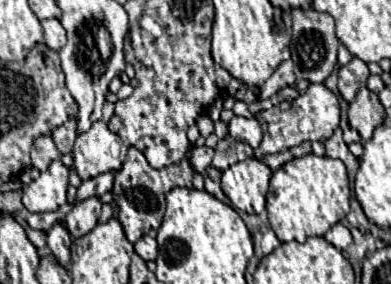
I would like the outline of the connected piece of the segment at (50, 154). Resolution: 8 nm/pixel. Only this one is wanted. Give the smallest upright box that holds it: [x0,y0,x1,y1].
[31,136,61,170]

